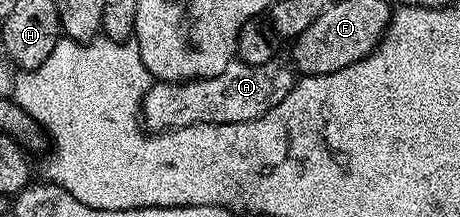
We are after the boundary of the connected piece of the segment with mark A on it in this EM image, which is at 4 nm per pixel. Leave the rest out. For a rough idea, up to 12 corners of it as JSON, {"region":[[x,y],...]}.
{"region":[[289,62],[229,63],[216,77],[151,82],[150,133],[245,123],[280,105]]}

